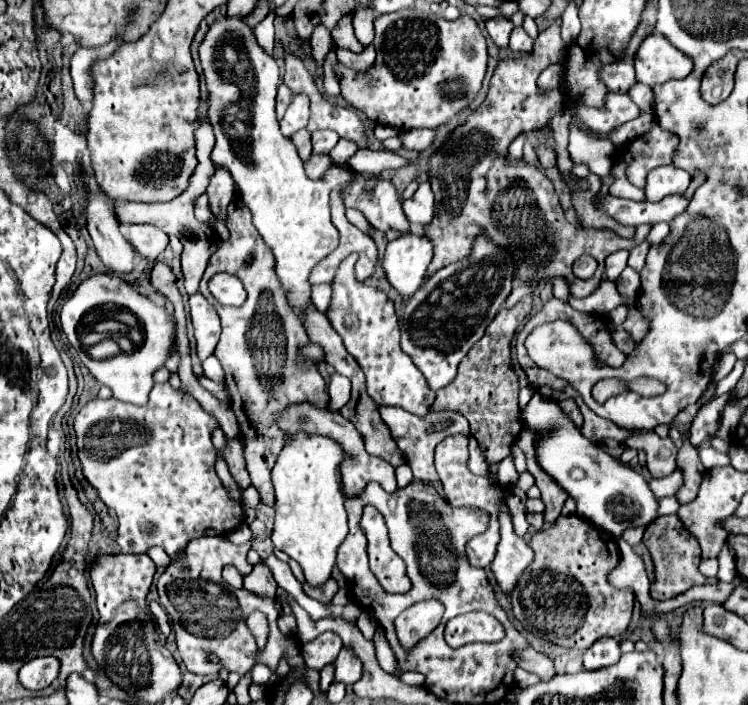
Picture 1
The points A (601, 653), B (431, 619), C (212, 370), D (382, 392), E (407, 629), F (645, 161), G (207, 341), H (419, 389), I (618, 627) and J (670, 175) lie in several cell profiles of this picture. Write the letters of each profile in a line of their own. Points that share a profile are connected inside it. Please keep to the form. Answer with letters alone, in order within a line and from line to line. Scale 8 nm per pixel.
A
B E
C
D H
F
G
I
J

